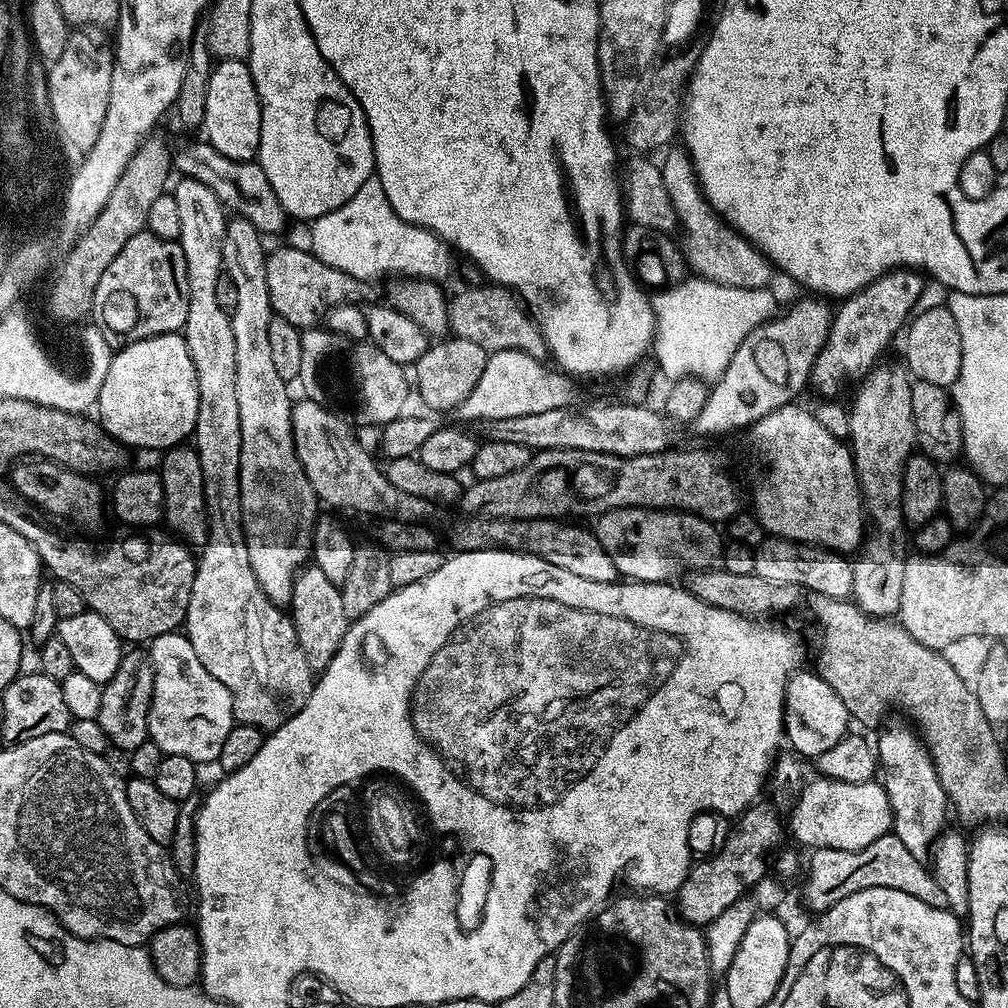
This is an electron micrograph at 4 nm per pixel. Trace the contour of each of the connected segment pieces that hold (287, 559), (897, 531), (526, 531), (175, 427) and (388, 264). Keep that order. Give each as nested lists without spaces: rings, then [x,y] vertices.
[[[233,215],[226,226],[226,234],[222,242],[222,258],[224,259],[224,272],[234,281],[234,286],[238,286],[238,306],[234,306],[232,311],[232,329],[234,330],[234,359],[235,366],[238,366],[238,422],[242,422],[242,454],[240,455],[240,521],[244,527],[244,537],[246,538],[246,550],[250,554],[250,566],[254,566],[254,578],[258,578],[258,586],[270,598],[270,602],[281,606],[288,606],[292,603],[292,587],[296,581],[296,573],[309,563],[312,554],[312,535],[316,529],[318,519],[318,501],[314,486],[310,486],[310,478],[302,470],[302,466],[296,457],[296,447],[294,446],[294,434],[292,433],[292,405],[293,397],[288,397],[289,385],[279,376],[274,367],[274,361],[270,354],[270,322],[273,318],[272,303],[270,302],[270,290],[266,286],[266,247],[262,241],[262,234],[246,218]]]
[[[881,362],[859,381],[856,397],[852,400],[852,408],[847,413],[848,434],[852,449],[852,460],[856,463],[856,477],[860,479],[860,491],[866,509],[866,520],[870,527],[866,539],[852,560],[854,570],[854,586],[851,599],[871,616],[895,617],[900,611],[902,598],[902,578],[906,574],[906,562],[910,552],[910,544],[906,539],[906,525],[902,514],[902,482],[904,481],[904,464],[913,455],[912,448],[918,441],[914,414],[911,413],[911,388],[913,381],[903,363],[887,364]]]
[[[460,518],[448,532],[448,540],[456,552],[481,552],[487,548],[501,548],[504,552],[525,552],[531,556],[550,562],[550,566],[559,566],[586,578],[589,582],[615,584],[618,573],[610,554],[598,542],[591,527],[579,528],[576,522],[561,522],[556,518],[542,520],[489,520],[487,518]]]
[[[167,332],[165,336],[151,336],[145,340],[133,340],[125,343],[124,348],[113,355],[110,368],[98,403],[98,423],[108,435],[120,441],[129,449],[160,448],[167,450],[183,445],[184,440],[193,435],[198,422],[198,378],[194,370],[194,362],[190,358],[190,350],[186,346],[183,335]]]
[[[375,176],[367,179],[354,197],[337,210],[311,221],[309,228],[310,250],[315,256],[328,266],[360,280],[370,282],[390,274],[398,278],[444,282],[452,268],[451,247],[428,228],[414,226],[398,218],[381,180]]]

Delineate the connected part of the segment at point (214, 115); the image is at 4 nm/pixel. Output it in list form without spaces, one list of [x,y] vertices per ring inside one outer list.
[[[221,60],[210,74],[210,90],[206,90],[206,118],[203,135],[207,143],[231,160],[257,159],[260,150],[260,99],[247,63],[243,60]]]

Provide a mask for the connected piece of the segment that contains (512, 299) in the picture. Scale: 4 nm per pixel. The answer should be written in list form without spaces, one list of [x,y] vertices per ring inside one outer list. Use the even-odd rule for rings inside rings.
[[[503,286],[487,287],[468,288],[451,297],[448,305],[449,329],[455,335],[482,346],[489,354],[506,350],[524,351],[543,361],[549,355],[548,344],[520,297]]]

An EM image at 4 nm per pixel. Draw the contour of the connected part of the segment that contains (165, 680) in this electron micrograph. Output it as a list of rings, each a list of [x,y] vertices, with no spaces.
[[[183,631],[167,632],[150,641],[148,657],[154,670],[154,690],[148,715],[148,734],[165,756],[181,756],[204,766],[219,761],[234,717],[230,690],[198,662],[194,646]]]

